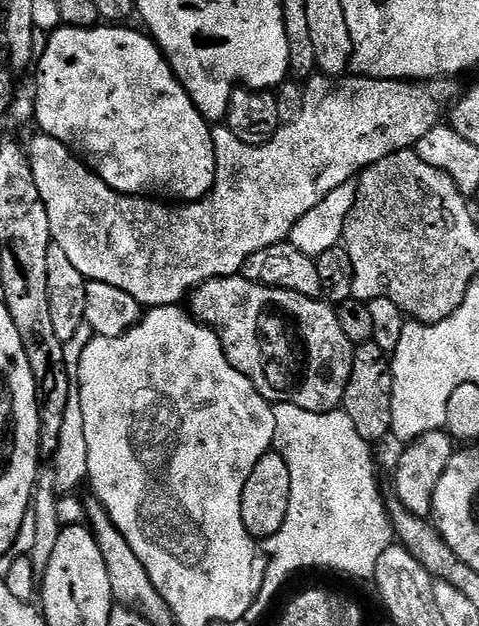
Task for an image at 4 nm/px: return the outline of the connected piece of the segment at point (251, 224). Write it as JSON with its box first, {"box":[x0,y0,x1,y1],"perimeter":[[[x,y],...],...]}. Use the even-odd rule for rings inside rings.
{"box":[30,74,459,308],"perimeter":[[[315,74],[305,86],[305,104],[301,115],[294,121],[284,123],[277,130],[271,140],[263,145],[249,145],[237,139],[232,139],[231,144],[227,145],[223,140],[217,142],[216,148],[216,182],[213,190],[206,198],[201,198],[197,202],[186,202],[184,204],[170,204],[165,200],[154,200],[149,196],[138,196],[136,194],[121,194],[117,190],[109,187],[104,180],[94,174],[84,161],[72,150],[65,148],[60,152],[61,158],[53,158],[50,162],[44,162],[36,156],[30,157],[31,172],[35,176],[35,188],[39,188],[39,196],[43,196],[43,204],[47,208],[47,220],[51,220],[51,236],[53,242],[63,248],[64,255],[74,264],[75,268],[90,282],[102,281],[103,284],[114,285],[115,288],[122,289],[128,295],[133,296],[142,308],[152,308],[155,306],[175,306],[178,305],[186,296],[193,293],[194,288],[212,278],[231,278],[240,275],[245,268],[247,259],[255,252],[262,251],[263,248],[273,247],[279,242],[286,241],[291,231],[299,219],[315,208],[320,200],[323,200],[328,192],[339,188],[339,184],[347,184],[354,181],[366,166],[375,164],[387,156],[391,156],[400,150],[408,150],[416,147],[427,132],[431,132],[436,126],[442,125],[443,115],[447,107],[458,97],[459,90],[452,86],[449,80],[398,80],[396,78],[367,78],[364,76],[337,76]]]}

